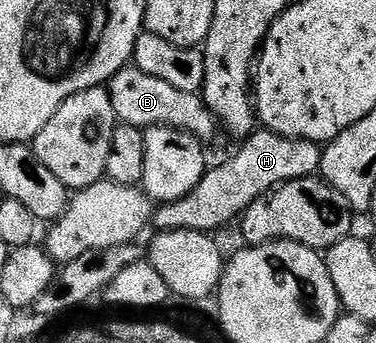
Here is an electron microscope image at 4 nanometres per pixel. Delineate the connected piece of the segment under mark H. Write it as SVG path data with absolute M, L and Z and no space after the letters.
M256 129L242 140L239 152L220 167L212 166L199 184L184 197L172 203L160 203L153 211L153 227L160 231L205 231L215 233L218 227L236 222L257 197L268 194L282 183L310 179L319 171L323 159L320 144L304 139L283 137L266 129Z

